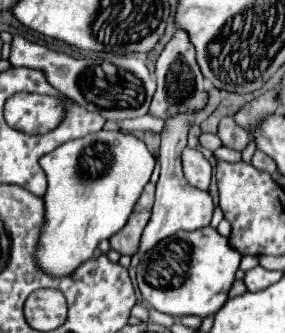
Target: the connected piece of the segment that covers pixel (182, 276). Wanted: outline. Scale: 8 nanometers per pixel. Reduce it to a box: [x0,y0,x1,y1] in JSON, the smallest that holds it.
[136,227,242,317]

